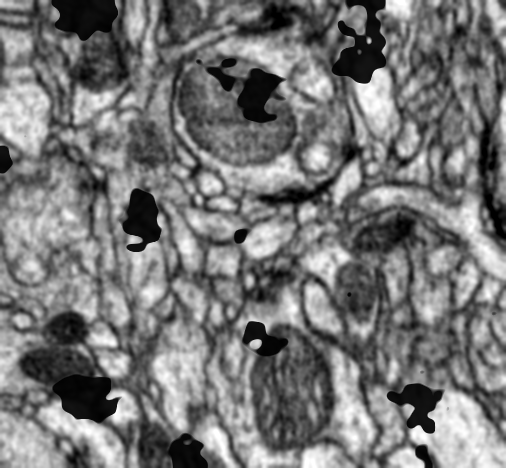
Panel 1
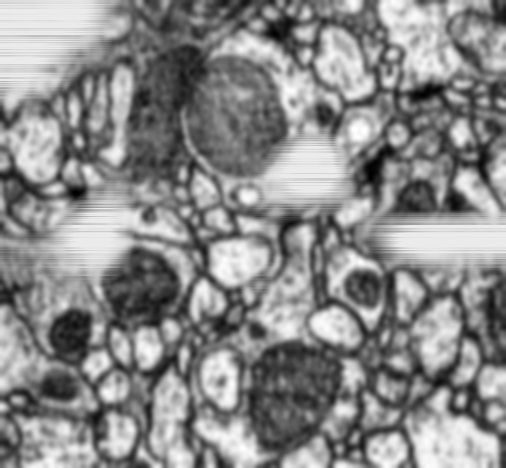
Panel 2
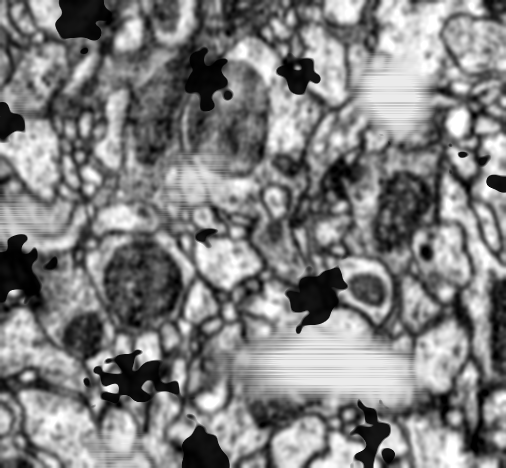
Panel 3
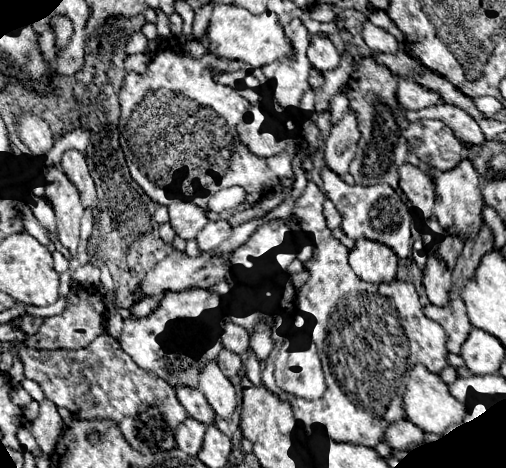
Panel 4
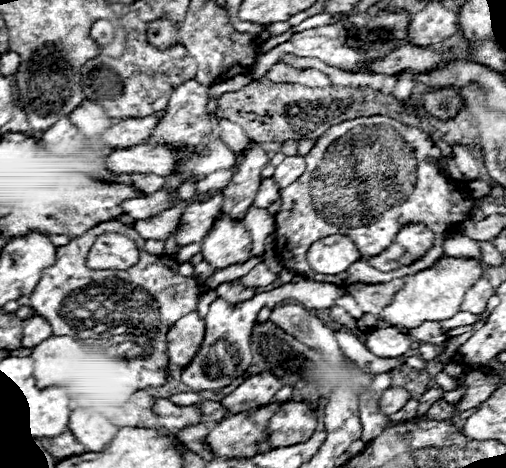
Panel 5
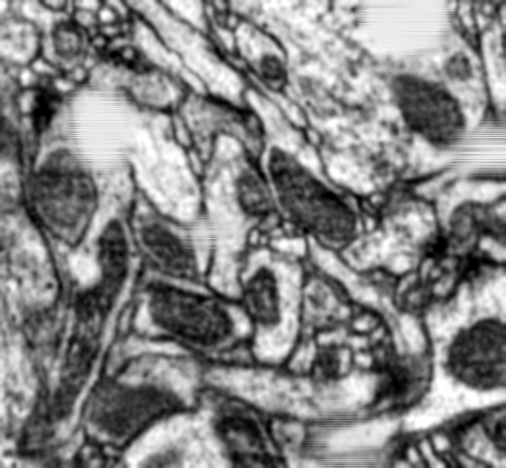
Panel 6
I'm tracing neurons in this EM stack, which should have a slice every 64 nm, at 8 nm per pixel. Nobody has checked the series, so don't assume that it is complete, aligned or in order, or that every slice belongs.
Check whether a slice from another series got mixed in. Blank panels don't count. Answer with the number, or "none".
6

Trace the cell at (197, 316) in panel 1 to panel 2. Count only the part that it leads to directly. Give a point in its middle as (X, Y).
(184, 353)

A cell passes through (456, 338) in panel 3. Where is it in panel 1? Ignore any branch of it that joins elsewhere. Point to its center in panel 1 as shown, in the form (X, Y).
(431, 297)

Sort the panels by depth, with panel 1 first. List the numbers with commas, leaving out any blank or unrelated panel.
1, 5, 4, 2, 3

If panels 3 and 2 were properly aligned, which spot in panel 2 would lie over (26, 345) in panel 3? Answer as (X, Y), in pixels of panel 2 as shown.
(14, 352)

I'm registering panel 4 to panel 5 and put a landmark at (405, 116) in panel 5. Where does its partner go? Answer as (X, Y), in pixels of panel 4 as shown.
(110, 119)

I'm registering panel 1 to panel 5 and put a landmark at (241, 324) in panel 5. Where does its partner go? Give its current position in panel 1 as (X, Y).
(339, 248)

